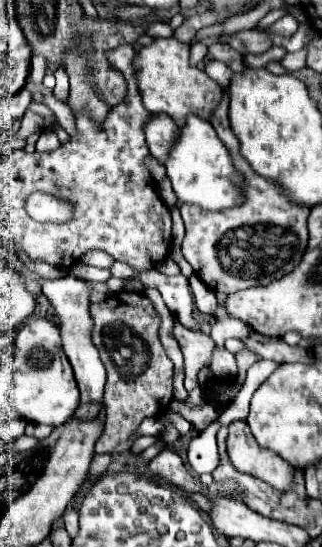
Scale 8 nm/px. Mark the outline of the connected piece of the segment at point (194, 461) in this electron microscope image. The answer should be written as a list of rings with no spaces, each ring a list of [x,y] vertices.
[[[214,422],[212,426],[208,426],[202,434],[194,436],[190,440],[186,458],[188,458],[188,466],[196,476],[202,474],[212,474],[216,470],[216,466],[220,464],[218,458],[218,448],[216,448],[216,432],[218,432],[218,424]]]

